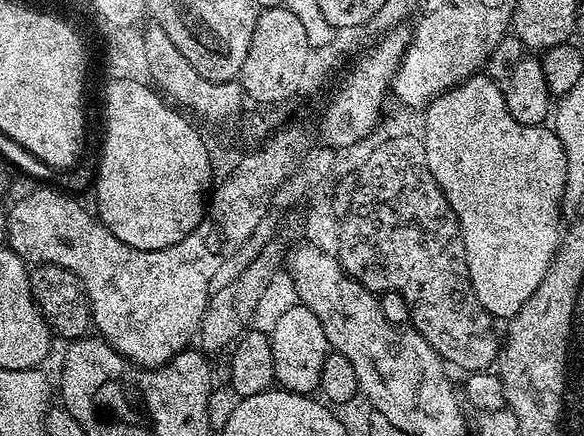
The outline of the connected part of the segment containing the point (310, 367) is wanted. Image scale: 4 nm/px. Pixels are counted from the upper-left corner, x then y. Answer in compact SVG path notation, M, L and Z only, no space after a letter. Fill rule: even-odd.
M293 304L275 319L274 330L269 330L268 333L272 347L274 380L288 391L310 395L318 389L320 371L331 348L324 335L324 327L320 327L320 319L316 319L316 315L312 315L306 305Z

